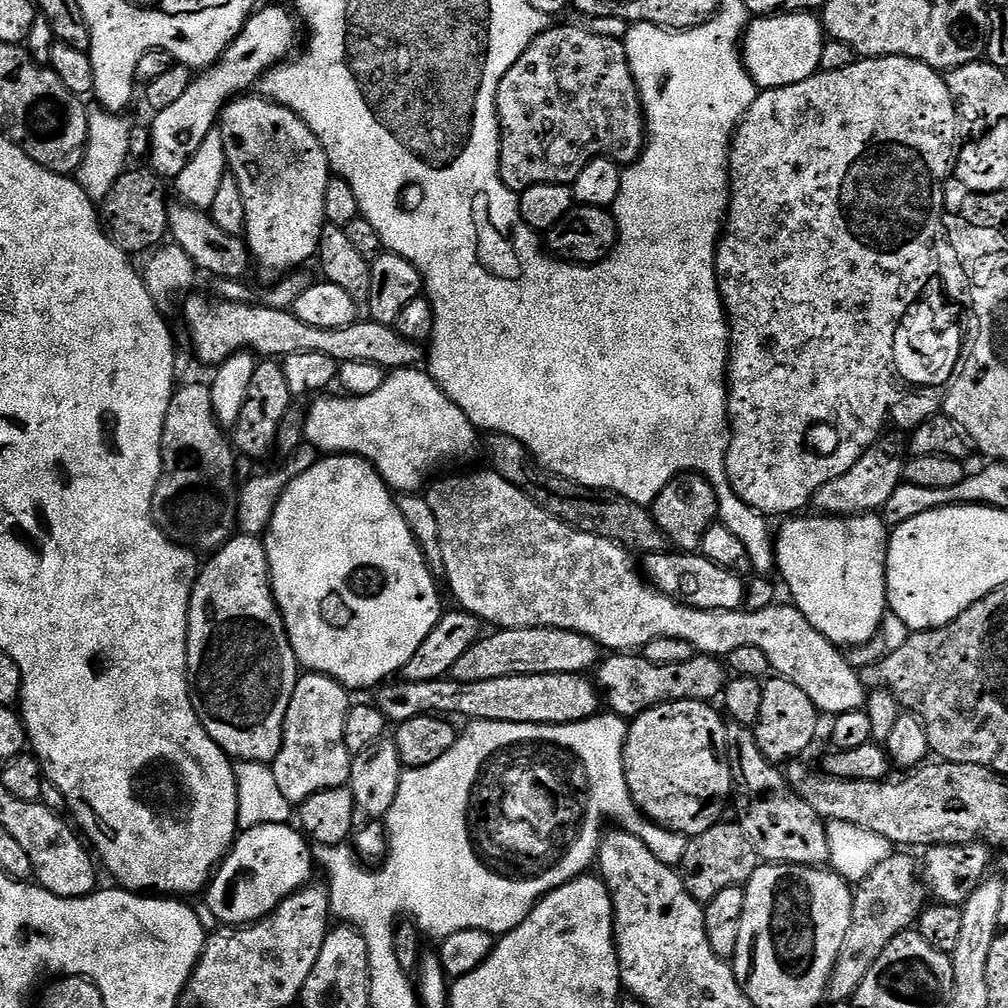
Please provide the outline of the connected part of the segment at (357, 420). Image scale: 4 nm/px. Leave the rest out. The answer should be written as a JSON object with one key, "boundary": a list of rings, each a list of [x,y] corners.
{"boundary":[[[419,367],[389,371],[382,386],[365,396],[339,395],[324,394],[313,399],[309,403],[312,405],[307,405],[304,418],[305,441],[320,454],[361,456],[376,469],[389,489],[397,493],[419,493],[437,475],[435,472],[443,464],[450,463],[452,459],[460,460],[476,448],[478,430],[470,418],[466,418],[464,411],[433,382],[427,371]]]}

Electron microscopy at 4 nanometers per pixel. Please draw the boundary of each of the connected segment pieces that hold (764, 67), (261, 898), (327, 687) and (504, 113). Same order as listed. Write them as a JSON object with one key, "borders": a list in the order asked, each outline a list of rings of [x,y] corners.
{"borders":[[[[785,12],[753,19],[742,37],[742,63],[757,89],[781,88],[802,82],[820,71],[826,33],[821,21],[810,12]]],[[[263,823],[243,829],[204,892],[206,904],[218,923],[227,927],[254,924],[269,916],[285,898],[307,887],[316,871],[314,852],[307,843],[307,837],[291,823]]],[[[305,671],[294,686],[290,710],[286,710],[282,750],[270,767],[282,790],[293,806],[322,790],[345,787],[352,779],[353,753],[346,750],[346,718],[350,707],[349,689],[334,678],[320,672]]],[[[550,26],[506,70],[496,91],[496,116],[500,120],[500,177],[519,194],[539,184],[572,185],[584,167],[600,156],[616,164],[633,164],[644,153],[646,121],[640,91],[628,68],[623,40],[600,37],[584,28]]]]}

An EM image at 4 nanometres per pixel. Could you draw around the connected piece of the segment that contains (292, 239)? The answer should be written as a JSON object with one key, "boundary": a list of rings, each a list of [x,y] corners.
{"boundary":[[[244,94],[229,100],[220,113],[218,131],[224,143],[224,159],[230,174],[242,189],[242,202],[246,202],[246,226],[243,239],[251,259],[268,272],[288,274],[310,261],[319,250],[320,235],[326,225],[326,186],[330,169],[322,142],[289,108],[283,108],[259,94]]]}

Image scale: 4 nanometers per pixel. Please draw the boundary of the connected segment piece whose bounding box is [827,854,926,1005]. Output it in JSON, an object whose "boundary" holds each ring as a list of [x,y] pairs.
{"boundary":[[[893,854],[878,866],[861,884],[855,885],[850,914],[850,930],[846,930],[846,942],[836,959],[832,977],[828,983],[827,999],[836,1004],[847,1005],[862,986],[870,966],[878,962],[882,950],[890,946],[894,937],[909,931],[919,921],[926,907],[926,885],[918,871],[918,864],[908,856]]]}

